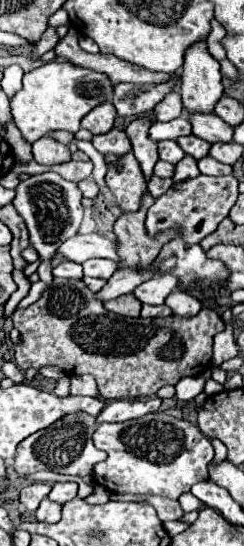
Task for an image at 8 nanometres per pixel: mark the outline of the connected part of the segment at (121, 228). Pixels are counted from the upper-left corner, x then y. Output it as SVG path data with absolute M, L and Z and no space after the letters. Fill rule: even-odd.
M146 191L140 203L140 209L134 213L122 213L114 223L114 235L116 235L116 251L118 251L118 269L136 269L136 271L148 271L152 261L156 259L160 247L168 243L168 233L178 237L178 229L168 229L158 233L154 239L144 229L144 217L148 207L154 203L154 197Z

